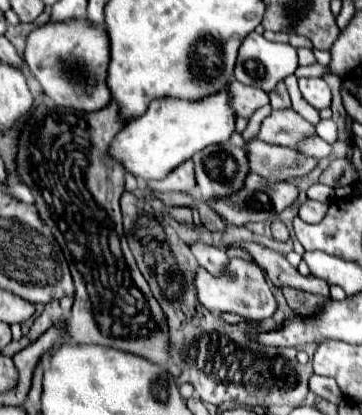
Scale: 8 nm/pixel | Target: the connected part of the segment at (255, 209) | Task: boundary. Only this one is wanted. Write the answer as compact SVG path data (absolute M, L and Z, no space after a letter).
M249 173L247 177L247 183L245 187L227 197L227 199L219 199L213 203L215 211L231 225L247 225L247 223L255 223L255 221L267 221L267 219L273 219L275 213L281 213L283 209L291 207L299 197L299 189L289 183L289 181L279 181L279 183L271 183L267 179L263 179L261 175L255 175L255 173Z

